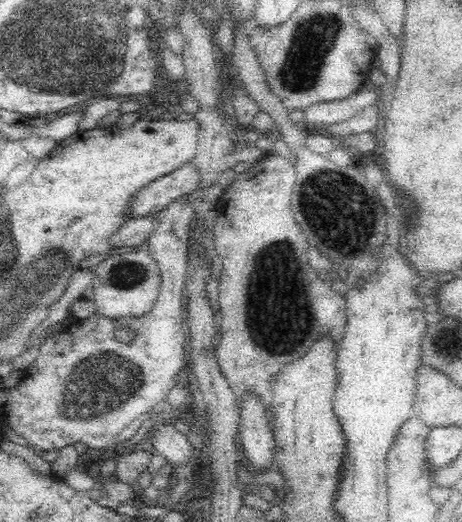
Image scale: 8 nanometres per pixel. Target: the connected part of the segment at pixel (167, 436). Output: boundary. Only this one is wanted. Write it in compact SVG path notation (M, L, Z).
M163 425L159 428L154 428L151 430L154 432L154 436L152 436L152 446L155 450L155 453L161 454L166 458L167 462L171 462L175 467L180 466L180 464L184 464L190 456L192 456L192 445L190 445L190 441L188 441L187 436L178 432L174 426L172 425Z

